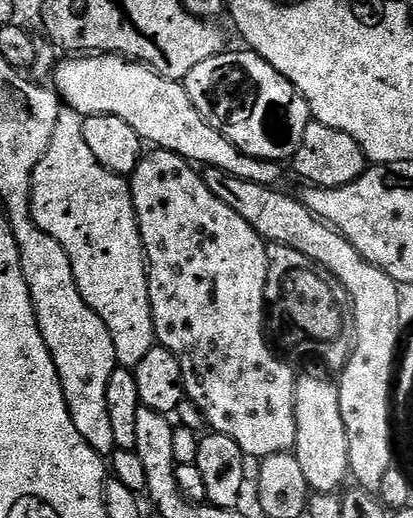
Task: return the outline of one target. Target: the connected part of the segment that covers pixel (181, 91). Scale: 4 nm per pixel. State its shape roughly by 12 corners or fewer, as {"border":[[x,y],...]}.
{"border":[[122,55],[55,71],[80,117],[121,117],[152,148],[272,189],[276,160],[237,149],[180,80]]}

